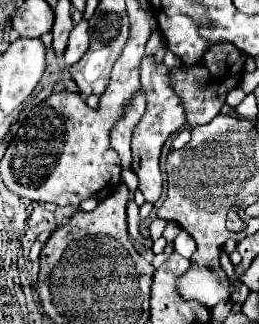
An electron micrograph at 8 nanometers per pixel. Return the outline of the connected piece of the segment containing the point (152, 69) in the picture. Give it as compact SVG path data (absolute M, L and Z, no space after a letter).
M144 56L142 58L142 66L140 66L140 78L142 78L142 94L146 96L146 114L142 116L140 124L134 130L132 136L132 154L134 154L134 162L132 162L132 170L136 172L136 176L140 178L140 190L146 198L146 202L156 204L156 200L162 194L162 174L160 174L160 150L162 144L166 142L166 138L174 132L178 132L186 118L184 118L184 110L180 106L180 98L174 94L174 90L168 84L168 68L164 64L154 64L154 58Z

